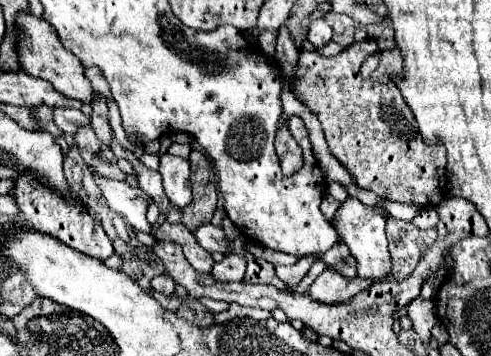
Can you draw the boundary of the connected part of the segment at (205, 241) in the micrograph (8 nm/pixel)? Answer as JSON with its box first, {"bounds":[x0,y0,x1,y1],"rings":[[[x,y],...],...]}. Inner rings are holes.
{"bounds":[193,224,227,254],"rings":[[[207,224],[207,226],[199,226],[199,230],[193,230],[193,236],[197,238],[199,246],[205,248],[207,252],[219,252],[219,254],[227,254],[227,240],[221,228]]]}

